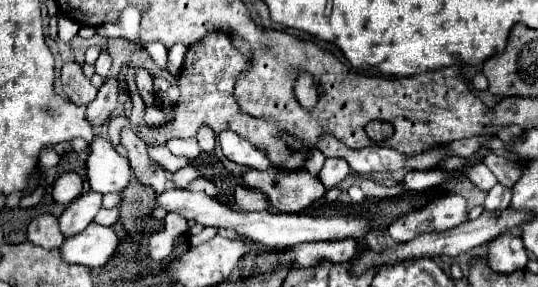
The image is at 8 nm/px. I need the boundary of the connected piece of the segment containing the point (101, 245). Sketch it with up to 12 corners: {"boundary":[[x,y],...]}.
{"boundary":[[92,222],[64,240],[68,264],[98,268],[112,258],[120,236]]}

